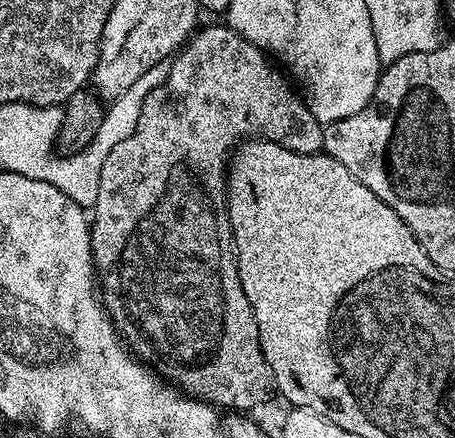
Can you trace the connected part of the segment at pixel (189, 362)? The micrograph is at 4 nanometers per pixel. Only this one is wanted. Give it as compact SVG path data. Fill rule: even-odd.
M229 24L210 25L203 31L202 37L197 37L195 36L173 58L167 81L162 86L156 87L143 102L143 110L140 111L135 133L112 147L110 154L107 155L99 179L99 195L92 206L90 242L94 252L94 268L100 282L102 304L105 305L106 313L117 329L118 336L128 346L131 354L143 365L150 366L159 377L177 386L183 394L196 397L215 407L227 405L230 411L250 411L246 409L254 409L257 405L265 403L266 396L272 393L272 382L270 368L260 347L260 335L254 312L248 303L248 295L244 295L244 287L240 283L238 259L234 252L234 233L230 230L230 216L226 214L228 158L243 138L275 141L297 153L317 153L322 149L324 125L314 118L305 100L295 90L295 94L290 90L291 82L285 76L282 78L269 65L271 62L267 54L256 48L248 39L240 37Z

